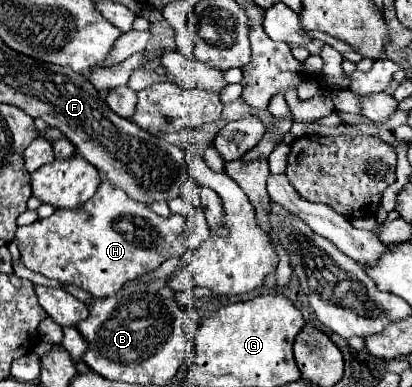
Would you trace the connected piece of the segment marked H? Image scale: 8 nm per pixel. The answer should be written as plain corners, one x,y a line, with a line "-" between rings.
102,182
96,194
90,198
90,202
86,202
82,208
86,214
74,214
74,210
56,210
50,218
36,220
30,226
20,226
16,230
16,240
26,268
44,274
46,278
54,278
64,284
78,286
96,298
114,296
128,280
146,274
158,268
164,260
172,258
174,244
180,242
184,232
182,216
172,214
170,218
162,218
142,202
128,198
126,192
114,188
110,182

